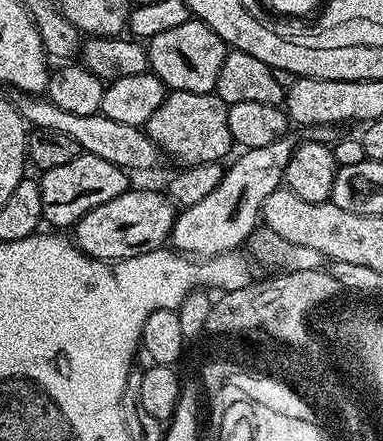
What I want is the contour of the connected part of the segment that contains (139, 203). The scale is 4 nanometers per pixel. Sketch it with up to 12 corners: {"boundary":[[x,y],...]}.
{"boundary":[[129,189],[73,228],[91,259],[118,261],[168,242],[166,194]]}

